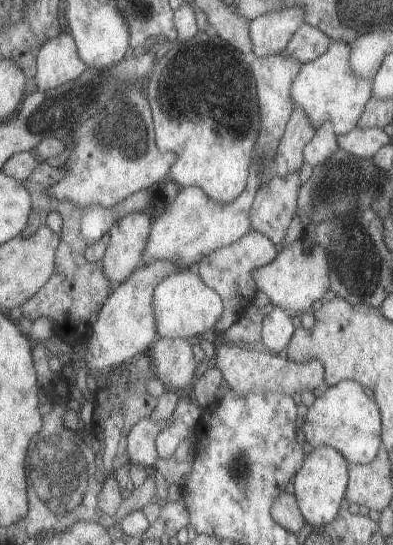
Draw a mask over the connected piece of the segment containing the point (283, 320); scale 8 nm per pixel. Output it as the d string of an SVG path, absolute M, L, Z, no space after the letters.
M273 309L271 315L267 315L265 319L265 339L263 339L263 347L269 351L283 351L289 349L293 337L297 335L297 327L293 323L293 313L289 313L287 309Z

